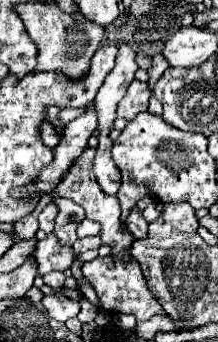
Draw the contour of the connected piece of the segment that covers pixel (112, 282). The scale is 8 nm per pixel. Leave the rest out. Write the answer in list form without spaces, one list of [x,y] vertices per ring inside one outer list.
[[[117,255],[97,257],[81,267],[83,277],[89,281],[89,285],[95,289],[97,299],[101,307],[107,313],[131,313],[139,321],[147,321],[153,315],[165,315],[163,307],[153,299],[153,295],[147,291],[145,277],[141,273],[141,267],[137,267],[137,261],[133,259],[119,259]]]

